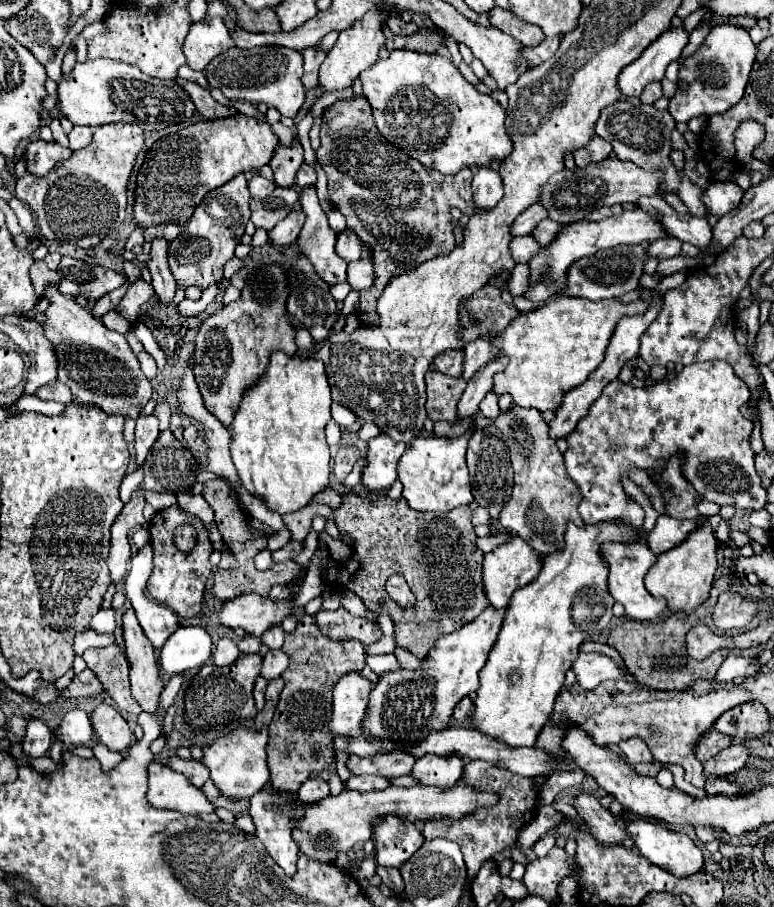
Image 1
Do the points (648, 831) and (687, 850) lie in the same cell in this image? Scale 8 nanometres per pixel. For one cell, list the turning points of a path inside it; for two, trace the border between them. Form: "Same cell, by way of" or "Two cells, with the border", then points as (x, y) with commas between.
Same cell, by way of (667, 843)

